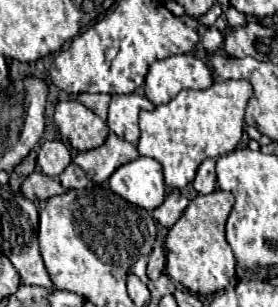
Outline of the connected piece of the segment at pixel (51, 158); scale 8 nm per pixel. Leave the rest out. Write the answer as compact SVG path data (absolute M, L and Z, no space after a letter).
M46 141L38 151L38 167L44 175L56 177L70 165L70 151L62 141Z

